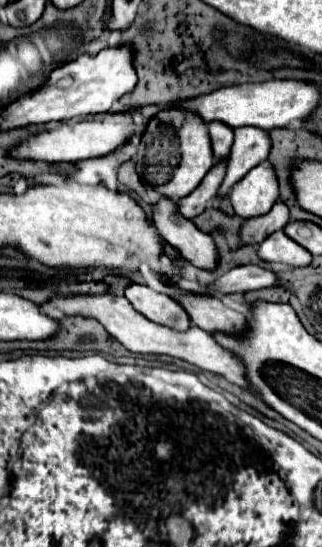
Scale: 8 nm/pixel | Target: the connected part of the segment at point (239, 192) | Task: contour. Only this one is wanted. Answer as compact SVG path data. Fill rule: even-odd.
M253 168L243 180L233 186L231 204L239 218L251 220L265 216L279 198L279 184L273 168Z

